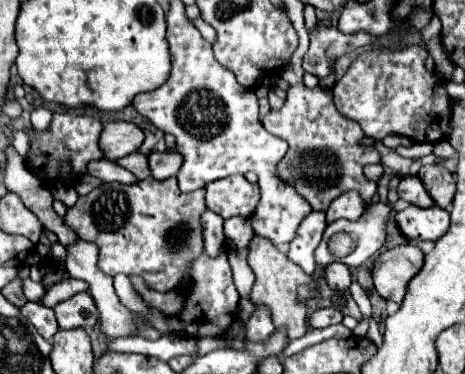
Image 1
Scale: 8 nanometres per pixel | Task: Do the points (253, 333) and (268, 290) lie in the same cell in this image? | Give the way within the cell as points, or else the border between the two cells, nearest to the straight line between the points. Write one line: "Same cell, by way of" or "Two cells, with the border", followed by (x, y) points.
Two cells, with the border (254, 303), (261, 303), (264, 304), (266, 307), (269, 307), (274, 325), (277, 328)

